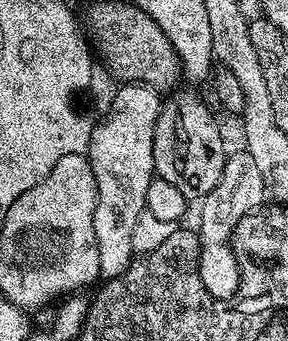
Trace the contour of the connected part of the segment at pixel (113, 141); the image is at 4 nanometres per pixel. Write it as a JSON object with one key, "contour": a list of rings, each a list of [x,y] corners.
{"contour":[[[121,84],[118,89],[105,117],[94,123],[87,153],[97,187],[95,246],[99,246],[99,266],[105,278],[126,272],[135,256],[131,234],[139,214],[146,212],[147,186],[155,178],[153,139],[163,103],[162,93],[142,84]]]}

